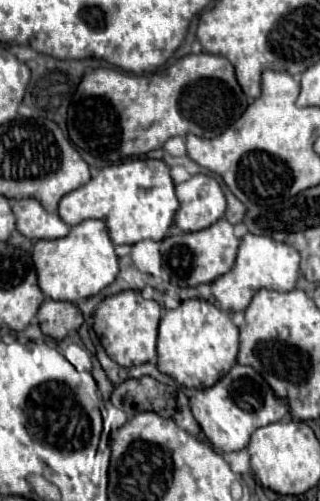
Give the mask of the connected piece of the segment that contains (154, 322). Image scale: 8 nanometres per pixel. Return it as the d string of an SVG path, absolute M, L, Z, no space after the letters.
M120 291L102 299L94 311L94 333L98 335L108 357L122 367L148 363L156 357L156 337L160 323L160 305L144 299L138 291Z

